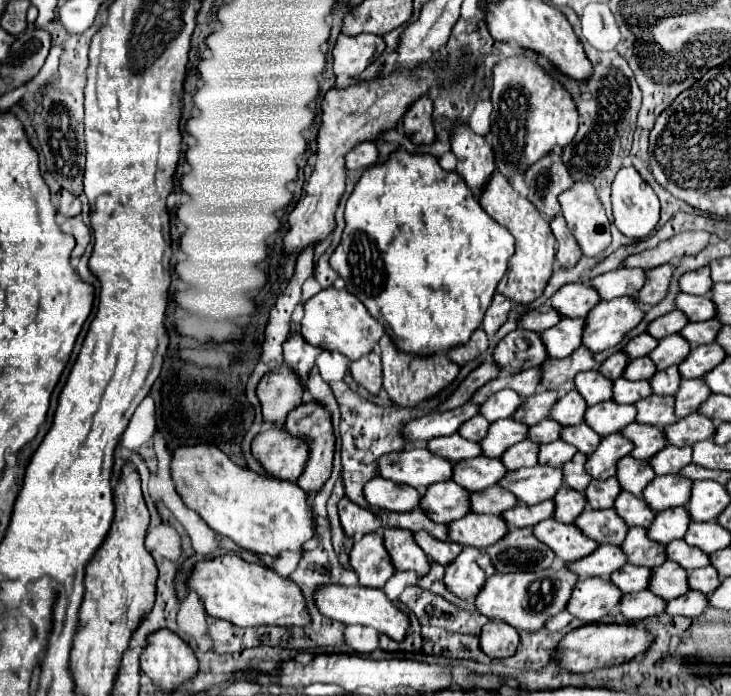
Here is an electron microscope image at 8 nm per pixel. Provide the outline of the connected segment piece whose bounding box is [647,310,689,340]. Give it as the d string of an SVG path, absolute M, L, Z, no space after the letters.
M673 310L673 312L669 312L669 314L665 314L665 316L657 318L657 320L653 320L653 322L649 324L647 332L649 332L651 336L655 336L657 340L661 340L663 336L679 334L687 324L689 324L687 316L683 316L679 310Z

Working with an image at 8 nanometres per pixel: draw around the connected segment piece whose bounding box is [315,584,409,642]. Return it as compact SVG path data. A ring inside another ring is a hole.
M331 584L323 586L315 594L317 608L321 614L325 614L331 620L339 620L343 624L361 624L361 626L371 626L379 634L389 636L391 640L403 642L409 630L409 616L399 610L385 594L381 588L363 588L363 586L341 586L341 584ZM349 620L349 622L345 622Z

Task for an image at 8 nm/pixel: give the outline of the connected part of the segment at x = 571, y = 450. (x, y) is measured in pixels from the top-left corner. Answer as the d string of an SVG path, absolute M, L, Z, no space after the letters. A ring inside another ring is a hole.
M563 440L543 444L543 446L539 446L539 464L559 468L561 464L567 464L567 460L571 460L571 456L575 456L575 452L577 452L577 448Z

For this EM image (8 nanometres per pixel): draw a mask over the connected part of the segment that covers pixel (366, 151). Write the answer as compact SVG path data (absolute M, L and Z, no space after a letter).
M363 142L355 146L353 152L347 154L347 170L359 170L359 168L371 168L379 160L379 152L373 142Z

